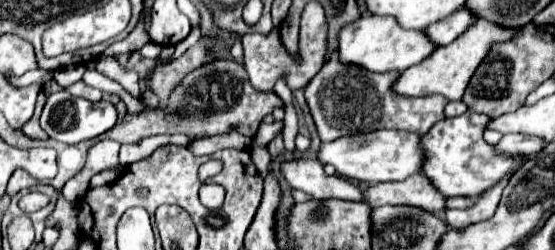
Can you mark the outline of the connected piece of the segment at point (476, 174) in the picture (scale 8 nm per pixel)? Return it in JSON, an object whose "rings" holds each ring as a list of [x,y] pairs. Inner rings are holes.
{"rings":[[[467,109],[467,113],[459,117],[439,121],[427,135],[421,137],[419,141],[423,149],[421,171],[435,185],[437,191],[441,191],[447,197],[451,195],[477,197],[479,193],[483,193],[483,189],[495,185],[495,181],[499,181],[503,173],[511,173],[511,169],[519,165],[517,157],[499,157],[495,155],[493,147],[485,143],[483,131],[489,121],[491,117]]]}

